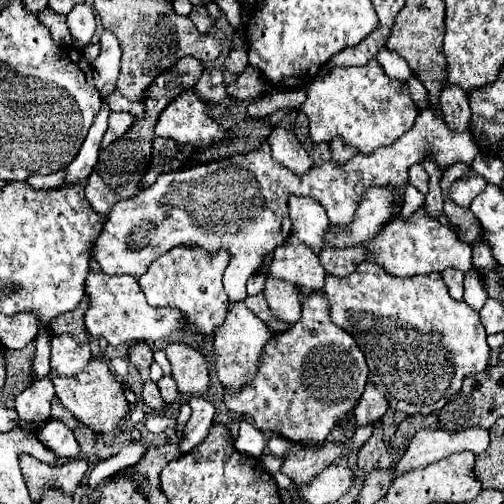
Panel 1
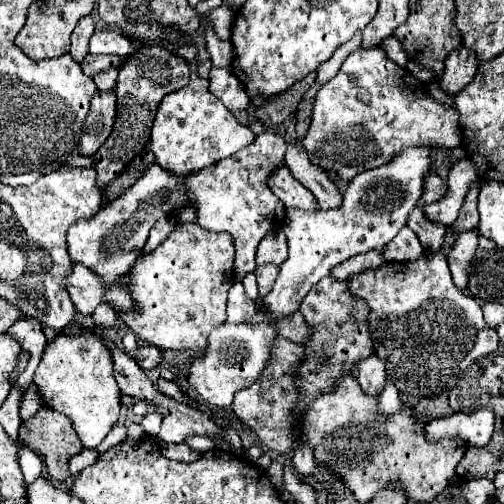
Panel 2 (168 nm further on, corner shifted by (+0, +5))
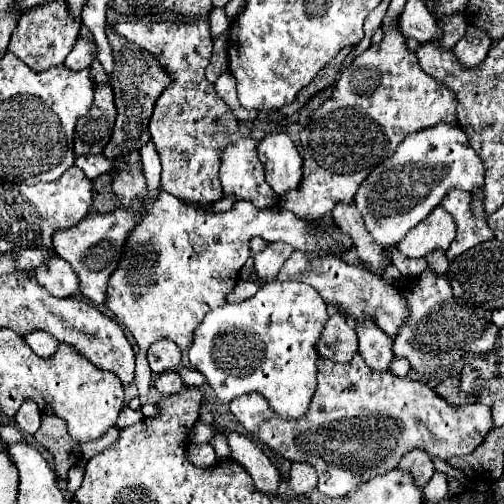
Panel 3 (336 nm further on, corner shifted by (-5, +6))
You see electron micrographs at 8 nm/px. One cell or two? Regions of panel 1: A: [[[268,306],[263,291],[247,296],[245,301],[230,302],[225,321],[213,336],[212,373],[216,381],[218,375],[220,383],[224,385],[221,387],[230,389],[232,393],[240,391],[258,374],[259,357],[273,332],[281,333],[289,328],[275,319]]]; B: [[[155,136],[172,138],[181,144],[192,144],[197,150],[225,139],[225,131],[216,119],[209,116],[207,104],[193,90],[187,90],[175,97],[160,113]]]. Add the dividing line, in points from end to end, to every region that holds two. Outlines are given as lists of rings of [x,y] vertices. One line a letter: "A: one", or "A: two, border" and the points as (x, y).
A: two, border (244, 301), (258, 317), (273, 331)
B: one

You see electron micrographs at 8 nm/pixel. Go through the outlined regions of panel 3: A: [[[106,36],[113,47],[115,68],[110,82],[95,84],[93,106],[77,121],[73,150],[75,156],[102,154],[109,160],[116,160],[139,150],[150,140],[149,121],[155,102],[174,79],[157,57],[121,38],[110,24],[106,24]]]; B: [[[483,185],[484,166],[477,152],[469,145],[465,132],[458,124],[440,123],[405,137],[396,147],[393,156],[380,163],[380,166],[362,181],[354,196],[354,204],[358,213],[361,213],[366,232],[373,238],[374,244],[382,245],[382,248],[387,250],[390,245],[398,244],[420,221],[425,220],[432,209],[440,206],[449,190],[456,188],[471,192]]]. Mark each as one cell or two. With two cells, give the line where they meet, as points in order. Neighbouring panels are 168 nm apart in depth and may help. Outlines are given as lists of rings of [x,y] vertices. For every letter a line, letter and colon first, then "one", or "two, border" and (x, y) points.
A: two, border (110, 82), (114, 95), (115, 119), (109, 140), (104, 145), (102, 153)
B: one

